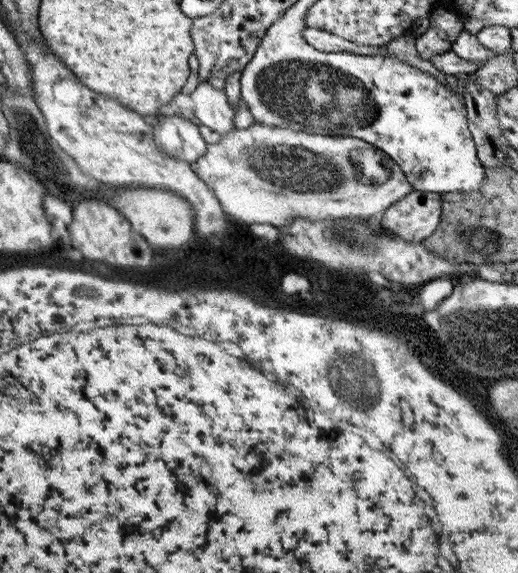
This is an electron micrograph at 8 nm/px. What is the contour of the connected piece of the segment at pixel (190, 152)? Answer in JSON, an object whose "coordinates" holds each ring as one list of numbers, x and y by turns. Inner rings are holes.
{"coordinates":[[159,117,155,125,155,142,169,156,190,163,206,153,198,125,185,117]]}

